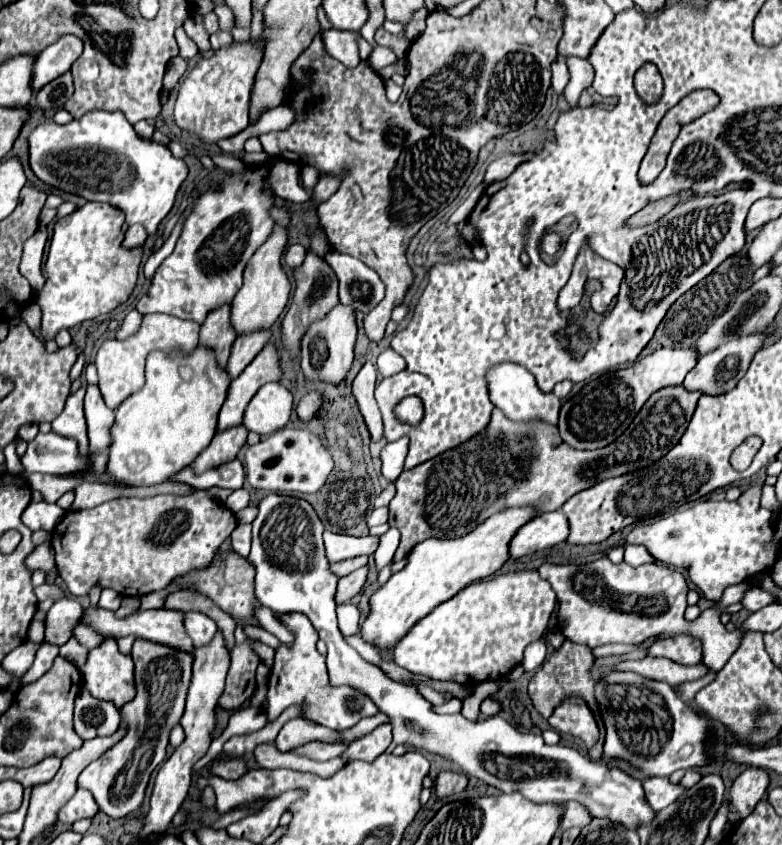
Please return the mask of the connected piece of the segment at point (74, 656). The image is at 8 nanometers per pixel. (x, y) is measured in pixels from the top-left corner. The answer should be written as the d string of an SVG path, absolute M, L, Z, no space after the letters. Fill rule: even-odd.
M74 637L60 647L59 655L68 659L76 667L80 668L86 661L88 649L81 645Z

